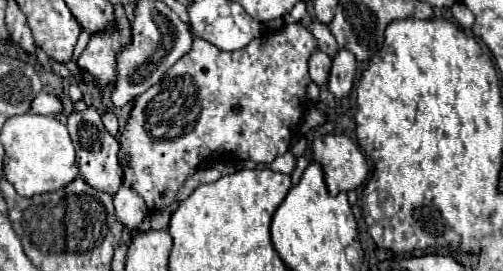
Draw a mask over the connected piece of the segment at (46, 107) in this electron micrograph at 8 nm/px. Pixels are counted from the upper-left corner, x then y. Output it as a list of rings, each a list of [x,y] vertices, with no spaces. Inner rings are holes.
[[[39,93],[35,99],[33,99],[33,105],[31,105],[31,113],[41,113],[41,115],[57,115],[63,111],[63,105],[61,105],[61,99],[53,93]]]

